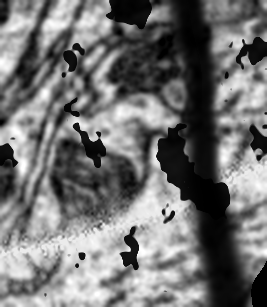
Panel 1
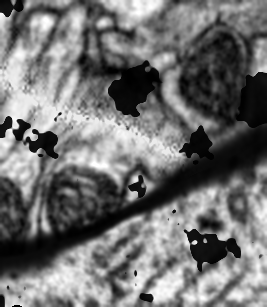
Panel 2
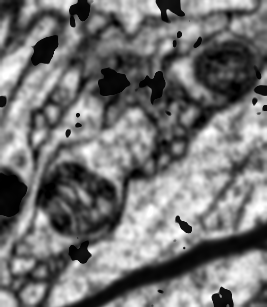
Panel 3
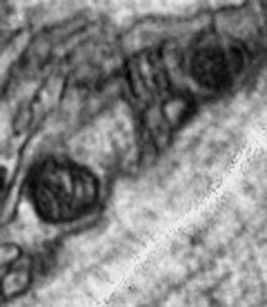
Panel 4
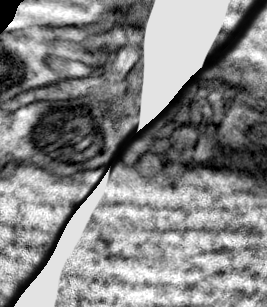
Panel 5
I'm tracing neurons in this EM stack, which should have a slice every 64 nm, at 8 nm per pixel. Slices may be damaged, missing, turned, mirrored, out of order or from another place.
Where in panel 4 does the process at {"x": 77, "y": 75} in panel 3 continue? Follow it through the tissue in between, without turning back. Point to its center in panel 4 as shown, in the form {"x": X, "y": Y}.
{"x": 52, "y": 91}

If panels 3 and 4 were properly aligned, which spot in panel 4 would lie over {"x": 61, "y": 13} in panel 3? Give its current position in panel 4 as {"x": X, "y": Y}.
{"x": 51, "y": 12}

